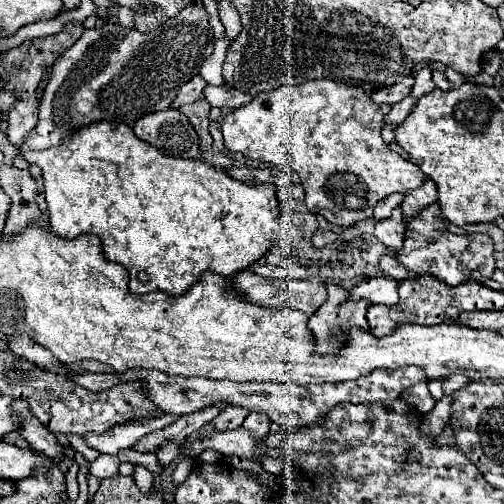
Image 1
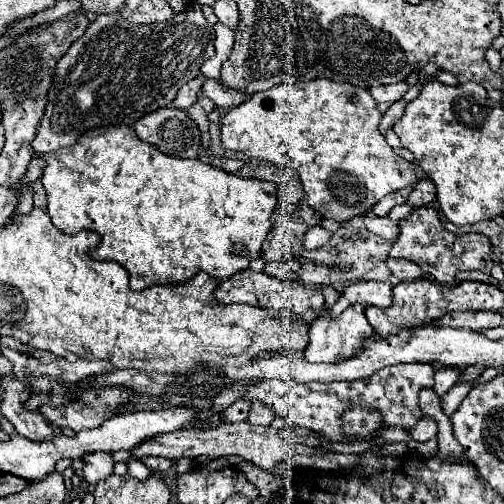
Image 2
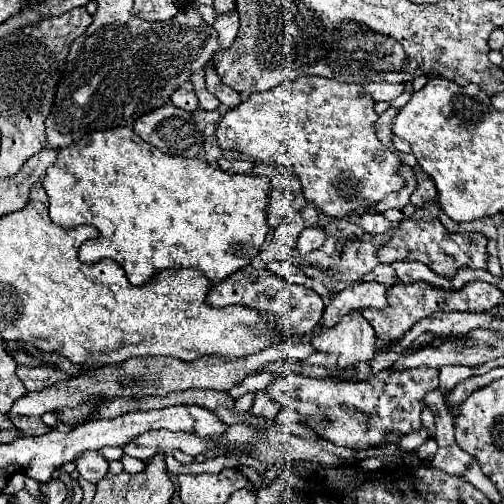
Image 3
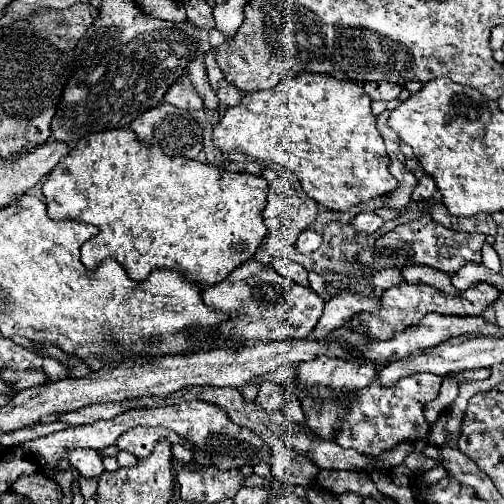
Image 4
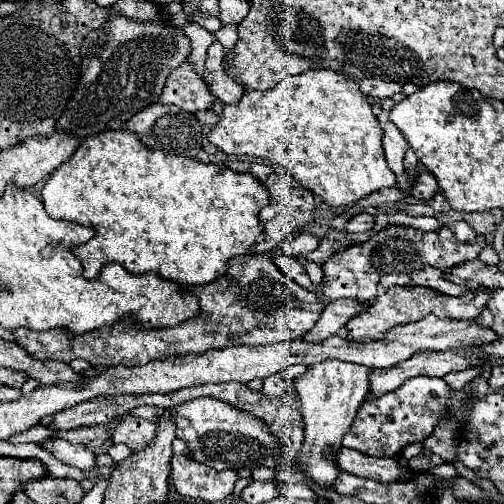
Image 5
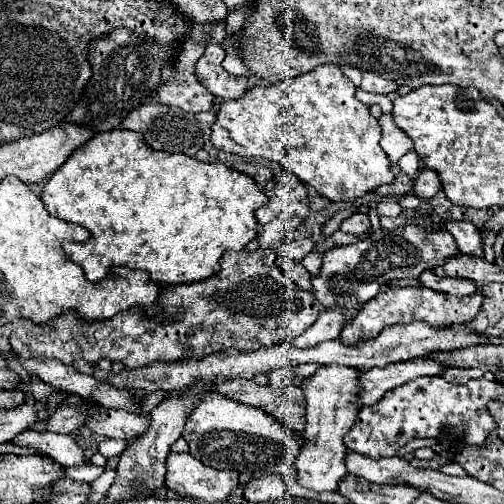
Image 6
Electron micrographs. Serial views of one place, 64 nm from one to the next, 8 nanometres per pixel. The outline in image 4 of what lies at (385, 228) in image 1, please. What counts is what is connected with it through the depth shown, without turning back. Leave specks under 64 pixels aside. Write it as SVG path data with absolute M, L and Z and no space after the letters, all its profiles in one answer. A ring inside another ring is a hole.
M360 212L358 216L354 216L354 218L350 220L350 224L352 224L352 228L354 228L356 232L372 234L372 232L376 232L376 230L384 224L384 220L382 220L380 216L376 216L374 212Z

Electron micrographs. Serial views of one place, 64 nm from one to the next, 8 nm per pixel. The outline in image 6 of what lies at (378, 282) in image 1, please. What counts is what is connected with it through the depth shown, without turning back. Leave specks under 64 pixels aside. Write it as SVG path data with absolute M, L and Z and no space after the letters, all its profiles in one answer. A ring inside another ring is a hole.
M324 310L310 328L306 328L296 340L292 340L292 344L296 348L312 348L320 342L336 340L340 336L344 324L346 324L346 316L342 312Z

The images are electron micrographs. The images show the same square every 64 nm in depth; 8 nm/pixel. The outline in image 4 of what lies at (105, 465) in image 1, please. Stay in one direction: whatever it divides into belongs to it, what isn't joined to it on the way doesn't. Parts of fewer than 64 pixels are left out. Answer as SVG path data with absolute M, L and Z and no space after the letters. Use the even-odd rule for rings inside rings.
M74 448L66 452L66 460L80 472L84 478L94 478L104 472L102 466L102 456L96 450L84 450L84 448Z

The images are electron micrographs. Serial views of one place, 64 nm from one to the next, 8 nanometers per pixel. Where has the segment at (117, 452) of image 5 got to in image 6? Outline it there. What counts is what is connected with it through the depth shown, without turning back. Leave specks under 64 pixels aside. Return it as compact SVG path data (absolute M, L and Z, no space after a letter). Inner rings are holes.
M102 440L100 444L98 444L98 452L102 454L102 456L106 456L106 458L112 458L112 456L120 456L122 452L124 452L124 448L126 448L126 442L124 440Z

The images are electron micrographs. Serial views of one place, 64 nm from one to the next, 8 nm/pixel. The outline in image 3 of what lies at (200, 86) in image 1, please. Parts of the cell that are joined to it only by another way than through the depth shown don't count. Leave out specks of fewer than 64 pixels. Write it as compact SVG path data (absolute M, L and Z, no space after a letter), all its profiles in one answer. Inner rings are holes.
M190 82L182 84L182 86L170 96L170 102L172 102L174 106L182 108L182 110L188 110L188 112L194 112L194 110L198 108L198 98L196 98Z

